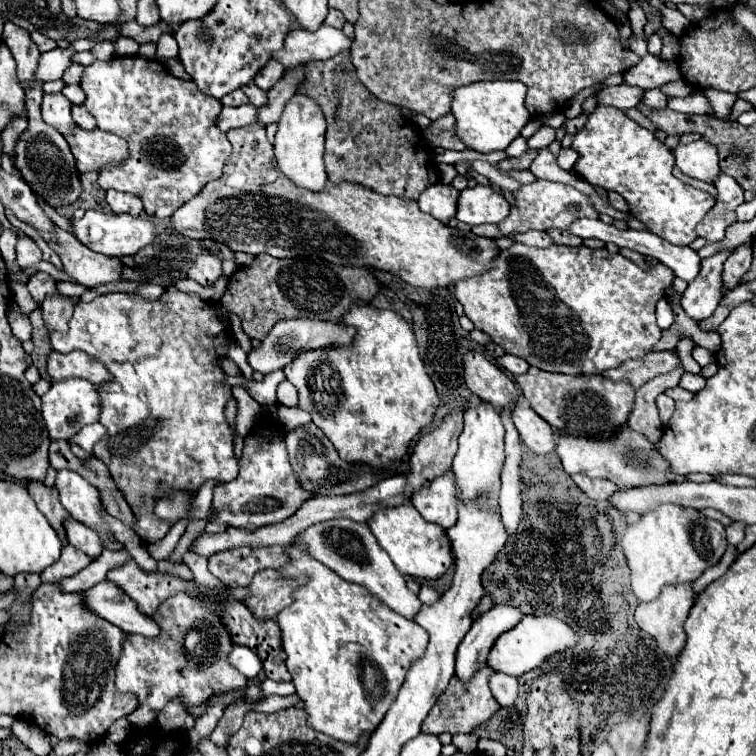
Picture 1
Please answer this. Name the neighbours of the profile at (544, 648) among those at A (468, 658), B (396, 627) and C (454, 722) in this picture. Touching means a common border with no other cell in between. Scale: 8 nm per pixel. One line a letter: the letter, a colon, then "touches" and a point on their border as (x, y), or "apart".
A: touches (504, 632)
B: apart
C: touches (491, 666)

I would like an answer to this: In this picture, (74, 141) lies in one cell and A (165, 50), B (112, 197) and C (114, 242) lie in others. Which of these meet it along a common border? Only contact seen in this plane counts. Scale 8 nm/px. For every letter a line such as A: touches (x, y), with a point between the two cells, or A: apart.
A: apart
B: apart
C: apart

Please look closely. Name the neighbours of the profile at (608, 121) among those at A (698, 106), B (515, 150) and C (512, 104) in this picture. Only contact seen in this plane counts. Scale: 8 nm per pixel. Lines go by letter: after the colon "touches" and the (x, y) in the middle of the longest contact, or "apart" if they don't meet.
A: apart
B: apart
C: apart

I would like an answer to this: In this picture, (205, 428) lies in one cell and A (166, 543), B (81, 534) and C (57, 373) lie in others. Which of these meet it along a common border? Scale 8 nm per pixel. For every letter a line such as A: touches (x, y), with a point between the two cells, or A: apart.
A: touches (161, 538)
B: apart
C: touches (87, 354)

